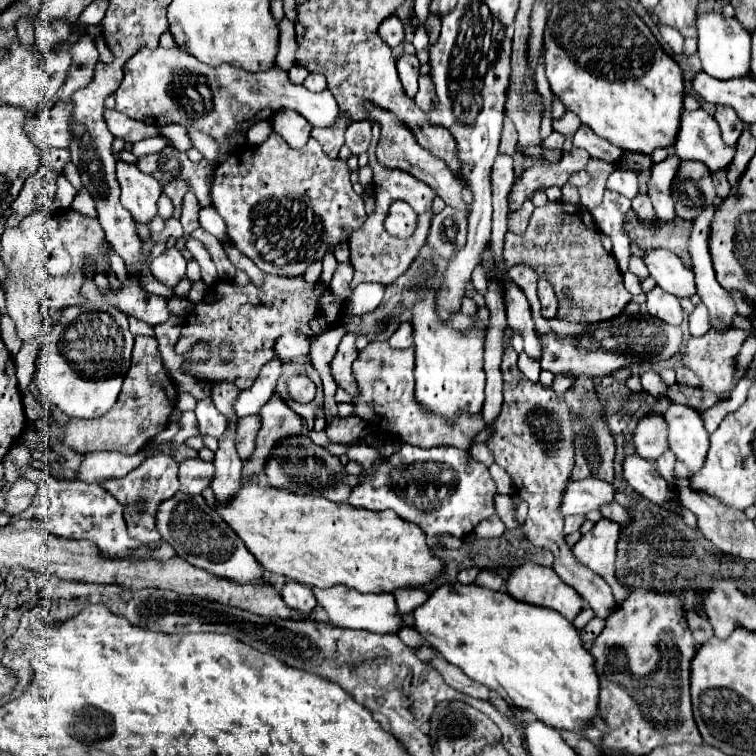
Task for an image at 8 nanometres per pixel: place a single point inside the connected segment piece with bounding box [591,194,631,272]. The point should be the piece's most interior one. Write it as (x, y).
(610, 217)

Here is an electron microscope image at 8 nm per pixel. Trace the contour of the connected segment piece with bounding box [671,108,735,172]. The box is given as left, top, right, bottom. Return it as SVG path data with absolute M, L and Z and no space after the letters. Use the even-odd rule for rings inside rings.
M701 108L689 112L689 110L683 110L681 114L681 128L679 128L679 134L673 142L673 152L681 158L681 160L699 160L699 162L705 162L707 168L711 168L711 172L717 172L719 168L727 168L733 160L733 154L735 154L735 148L727 148L721 140L721 132L719 132L719 126L717 122Z

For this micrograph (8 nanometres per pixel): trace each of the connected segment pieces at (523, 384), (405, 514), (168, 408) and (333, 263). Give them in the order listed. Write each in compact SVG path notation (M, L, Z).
M507 346L503 352L501 372L505 400L499 416L491 424L491 436L485 444L495 458L495 464L507 470L517 494L529 504L523 534L533 546L549 548L553 552L553 570L557 576L575 588L599 618L605 618L613 596L609 584L601 576L595 576L595 572L587 572L587 568L579 568L579 564L575 564L571 548L565 544L563 536L561 500L575 466L575 434L569 408L559 408L559 398L551 386L547 388L541 382L531 382L521 374L515 364L513 346Z
M403 444L399 452L389 458L383 458L377 450L367 446L355 446L347 452L349 460L355 460L361 466L363 480L359 480L347 498L355 508L367 508L373 512L393 510L403 520L417 524L427 534L427 544L431 550L443 548L439 542L441 534L455 538L465 538L473 528L493 516L493 478L489 470L475 462L467 450L437 446L437 448L419 448Z
M135 336L131 368L127 372L127 378L123 380L123 390L119 394L117 404L111 408L111 412L99 418L91 420L71 418L61 434L61 442L79 454L117 450L121 454L133 456L169 426L169 418L175 404L177 404L177 386L167 374L157 340L153 336Z
M325 254L325 258L323 258L323 272L321 272L321 278L319 278L319 282L323 284L323 286L327 286L329 282L331 282L331 278L333 278L333 272L337 270L337 260L335 260L335 256L333 254Z

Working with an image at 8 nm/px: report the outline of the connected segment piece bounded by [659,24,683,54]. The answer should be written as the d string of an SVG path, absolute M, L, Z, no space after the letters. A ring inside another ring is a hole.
M659 24L659 32L661 32L663 40L673 48L675 54L683 54L683 36L675 28L667 28L667 26Z

